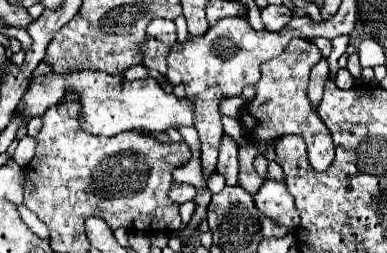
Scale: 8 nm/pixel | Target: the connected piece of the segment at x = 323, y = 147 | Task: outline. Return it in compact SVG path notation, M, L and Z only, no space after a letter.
M292 39L288 47L274 59L262 63L262 77L254 85L256 95L252 101L246 101L240 109L240 125L244 137L252 141L276 141L284 135L300 135L306 141L308 161L314 171L326 171L334 161L334 145L330 131L320 121L320 117L310 111L310 101L306 99L306 87L312 65L320 61L320 49L306 39Z

